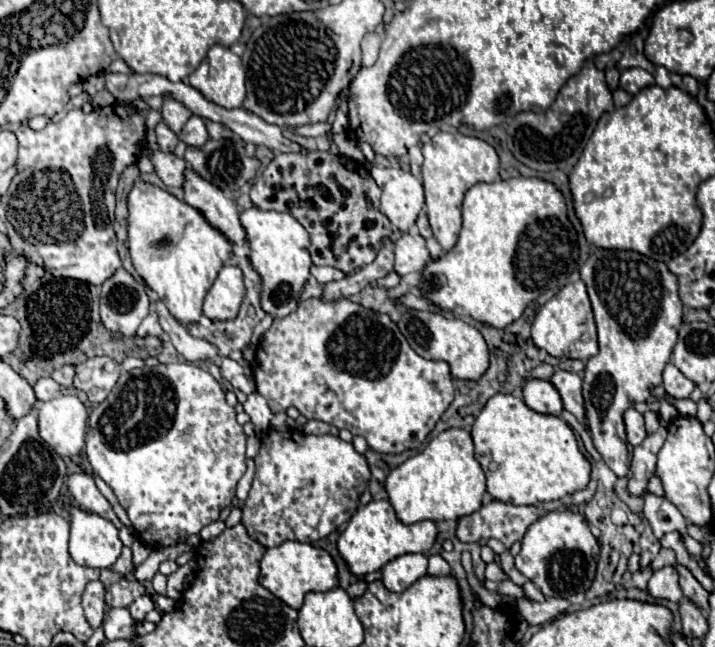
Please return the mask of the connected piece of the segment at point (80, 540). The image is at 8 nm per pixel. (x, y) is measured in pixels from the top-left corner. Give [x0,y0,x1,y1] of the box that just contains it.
[70,506,122,568]

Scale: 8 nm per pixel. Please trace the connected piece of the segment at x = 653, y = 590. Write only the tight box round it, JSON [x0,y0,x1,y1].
[646,566,684,602]

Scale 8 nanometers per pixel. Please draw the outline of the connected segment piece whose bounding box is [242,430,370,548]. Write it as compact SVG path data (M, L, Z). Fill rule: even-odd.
M268 430L254 462L256 474L246 506L242 508L242 524L250 538L264 548L278 546L278 510L288 512L288 508L298 508L298 512L304 514L304 502L312 496L316 486L322 488L322 482L338 482L338 486L344 486L350 492L350 500L358 506L358 498L370 480L366 458L358 454L350 442L328 434L310 436L298 430Z

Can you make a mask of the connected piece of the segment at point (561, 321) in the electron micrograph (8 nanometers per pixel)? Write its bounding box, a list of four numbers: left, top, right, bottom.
[532,280,598,360]

